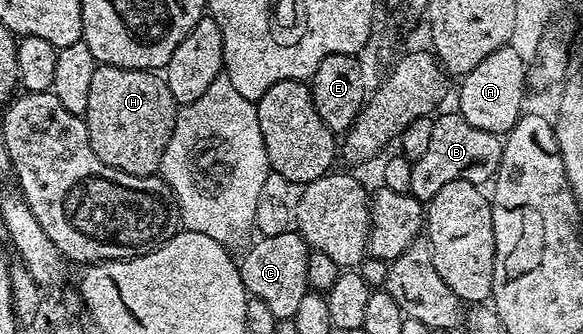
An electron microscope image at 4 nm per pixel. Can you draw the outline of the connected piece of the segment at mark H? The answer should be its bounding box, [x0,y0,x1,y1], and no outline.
[82,65,178,176]

